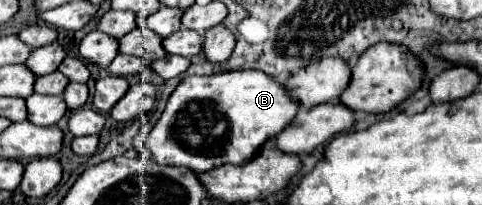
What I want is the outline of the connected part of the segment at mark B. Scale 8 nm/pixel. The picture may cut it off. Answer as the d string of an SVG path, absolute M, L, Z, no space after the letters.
M261 69L185 77L169 97L157 125L149 135L139 135L135 145L137 149L147 147L149 157L161 165L189 167L199 173L227 163L241 165L293 123L299 105L281 81Z

